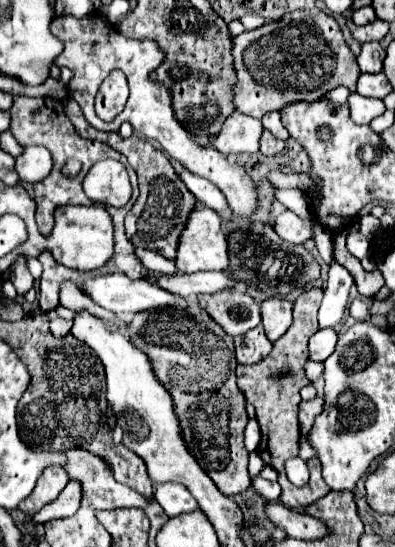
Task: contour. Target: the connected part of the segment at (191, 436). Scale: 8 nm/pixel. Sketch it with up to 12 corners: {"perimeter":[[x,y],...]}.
{"perimeter":[[79,292],[59,304],[129,330],[217,488],[249,488],[233,338],[205,310],[137,324]]}

